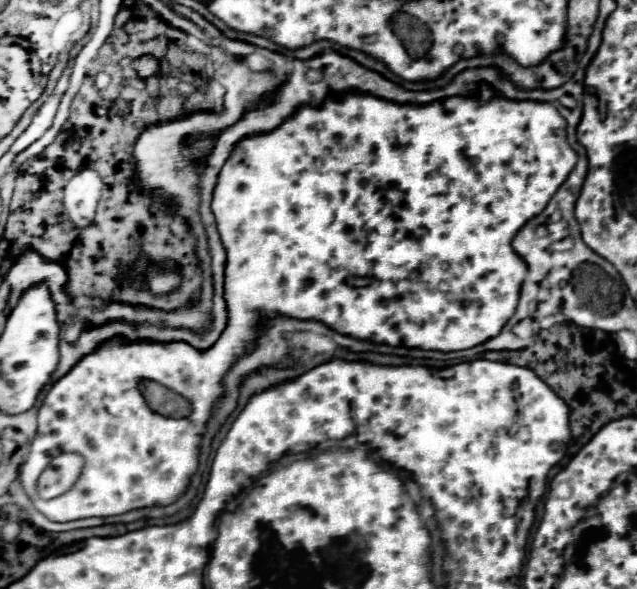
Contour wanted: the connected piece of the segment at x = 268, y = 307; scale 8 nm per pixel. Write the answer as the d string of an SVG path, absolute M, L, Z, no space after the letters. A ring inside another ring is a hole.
M481 85L479 97L451 97L425 107L395 105L359 93L345 93L341 99L337 95L327 97L325 105L319 109L301 107L279 129L267 135L243 139L219 175L211 209L227 249L225 299L229 307L229 323L221 337L261 337L259 325L277 317L293 317L321 321L341 335L391 347L449 353L485 343L499 335L515 313L521 283L527 273L525 263L511 247L511 239L531 217L545 209L559 185L563 185L567 175L573 171L575 163L577 153L567 143L567 123L551 103L499 99L487 85ZM439 283L449 283L449 289L441 291Z

